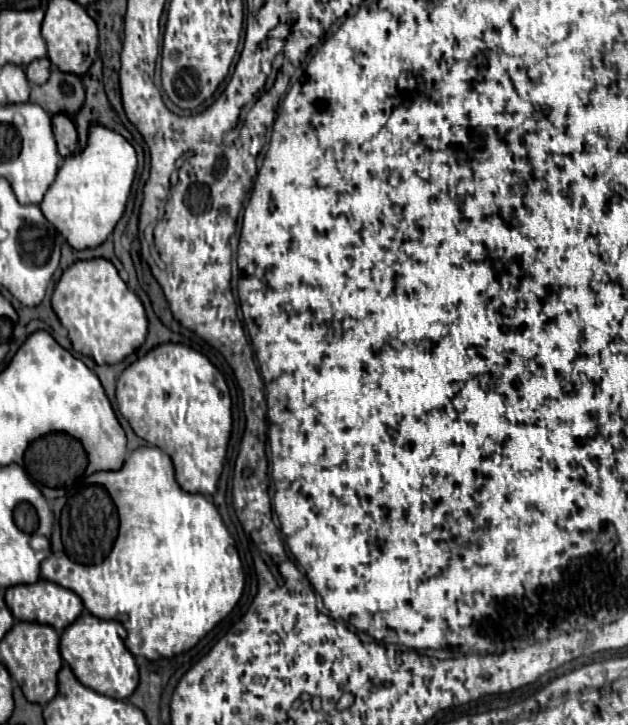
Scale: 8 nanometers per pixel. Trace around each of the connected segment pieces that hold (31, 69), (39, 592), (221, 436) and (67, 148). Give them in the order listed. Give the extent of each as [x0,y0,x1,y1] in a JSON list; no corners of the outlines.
[[25,57,51,85],[5,579,83,631],[115,343,231,493],[53,115,77,157]]

